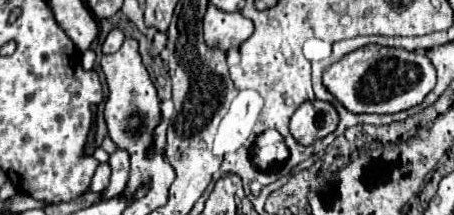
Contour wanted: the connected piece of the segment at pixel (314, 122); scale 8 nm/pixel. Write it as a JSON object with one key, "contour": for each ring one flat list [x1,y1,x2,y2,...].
{"contour":[[309,100,295,110,289,130,299,144,311,146,315,140,333,132,337,124,339,124,339,114,331,102]]}

